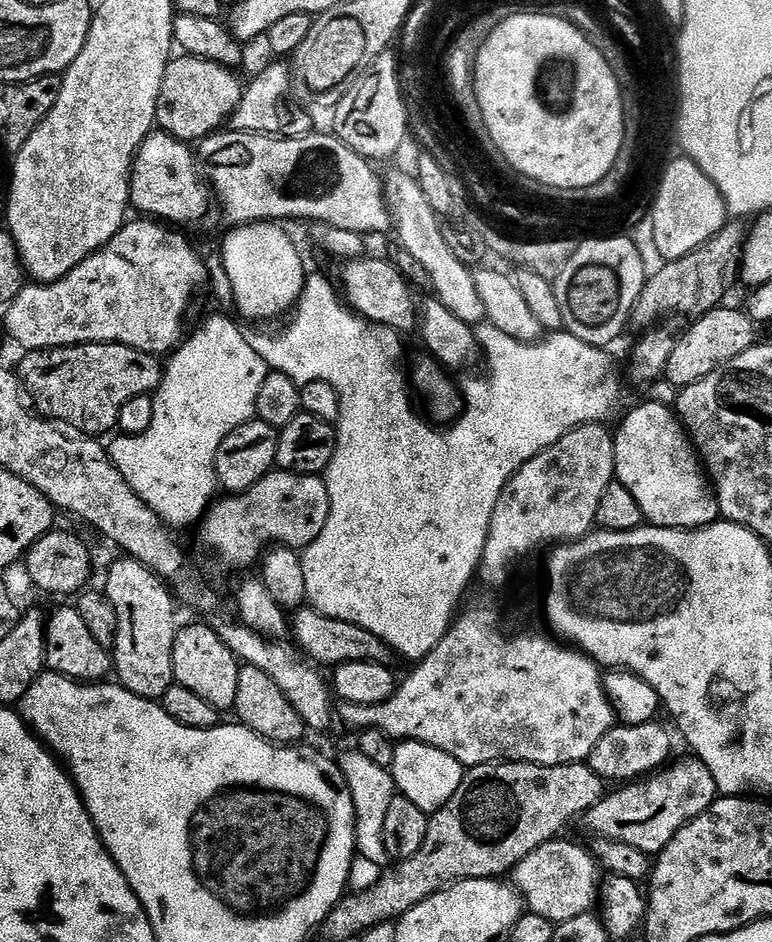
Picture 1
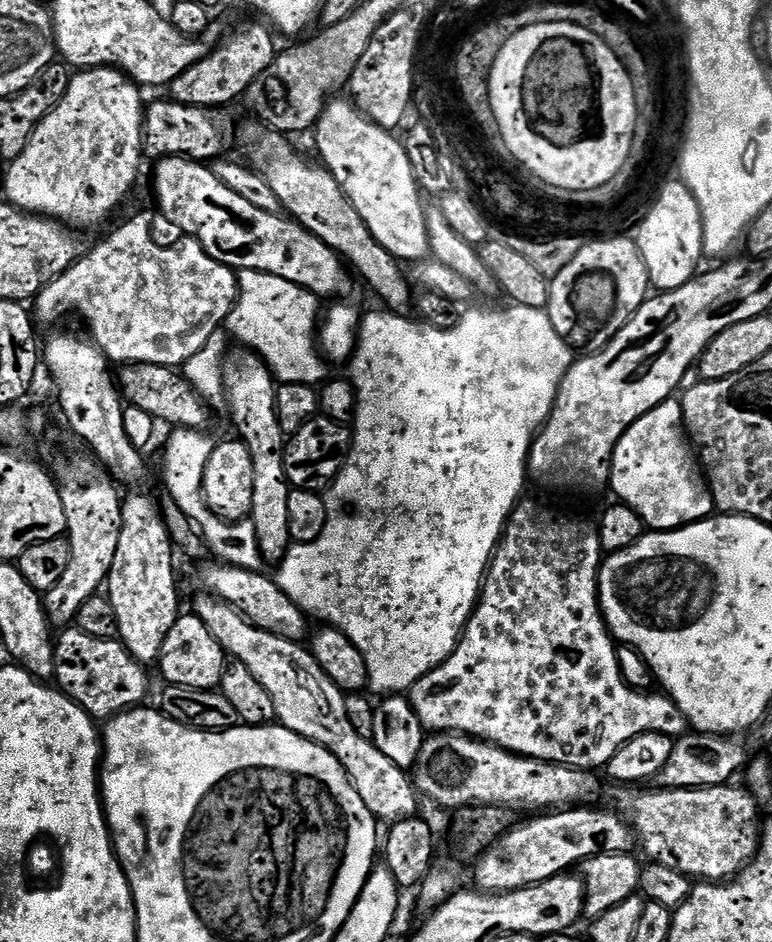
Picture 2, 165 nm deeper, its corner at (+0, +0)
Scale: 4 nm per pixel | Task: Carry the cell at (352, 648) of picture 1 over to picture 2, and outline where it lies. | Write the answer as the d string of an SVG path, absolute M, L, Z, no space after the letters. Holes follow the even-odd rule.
M208 564L200 572L200 584L205 593L217 596L230 606L234 606L258 630L266 630L266 634L274 634L274 638L286 638L295 644L304 644L309 639L308 613L301 610L294 602L290 602L287 591L280 588L268 576L260 572L251 572L248 568L235 568L232 564Z

